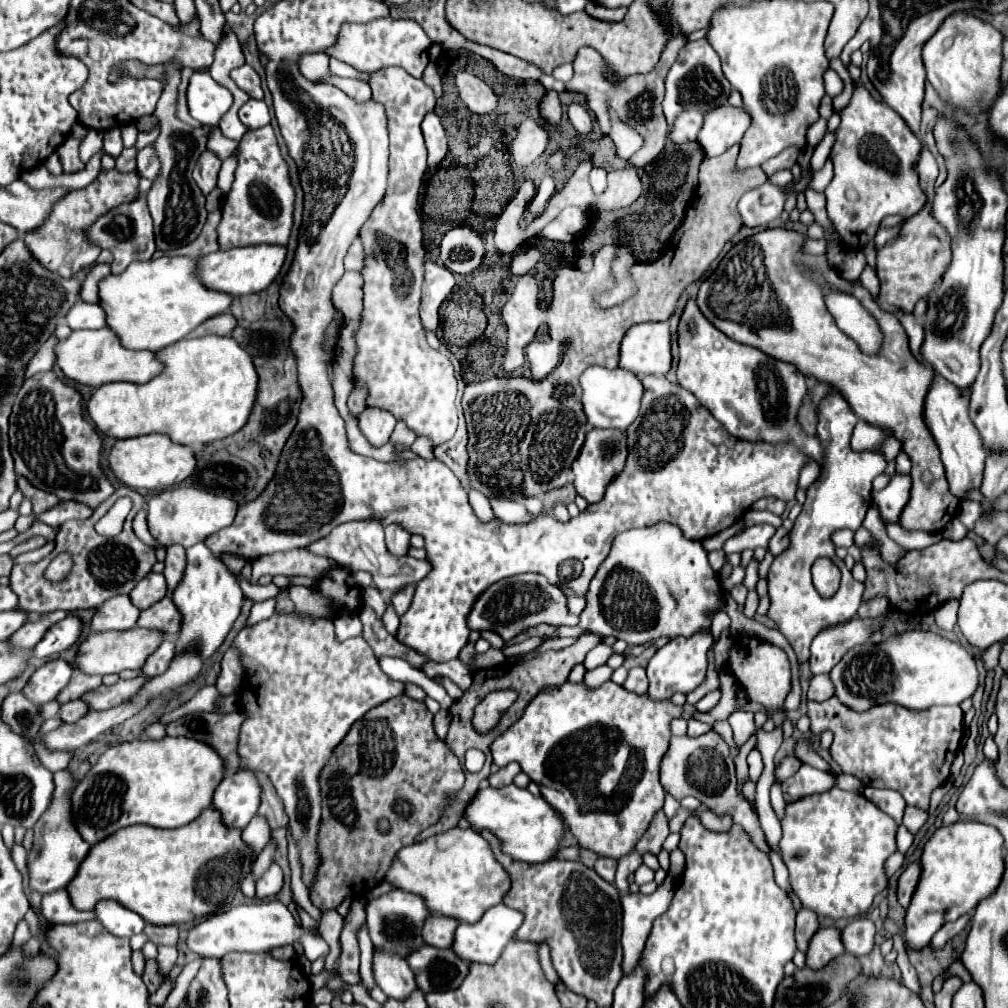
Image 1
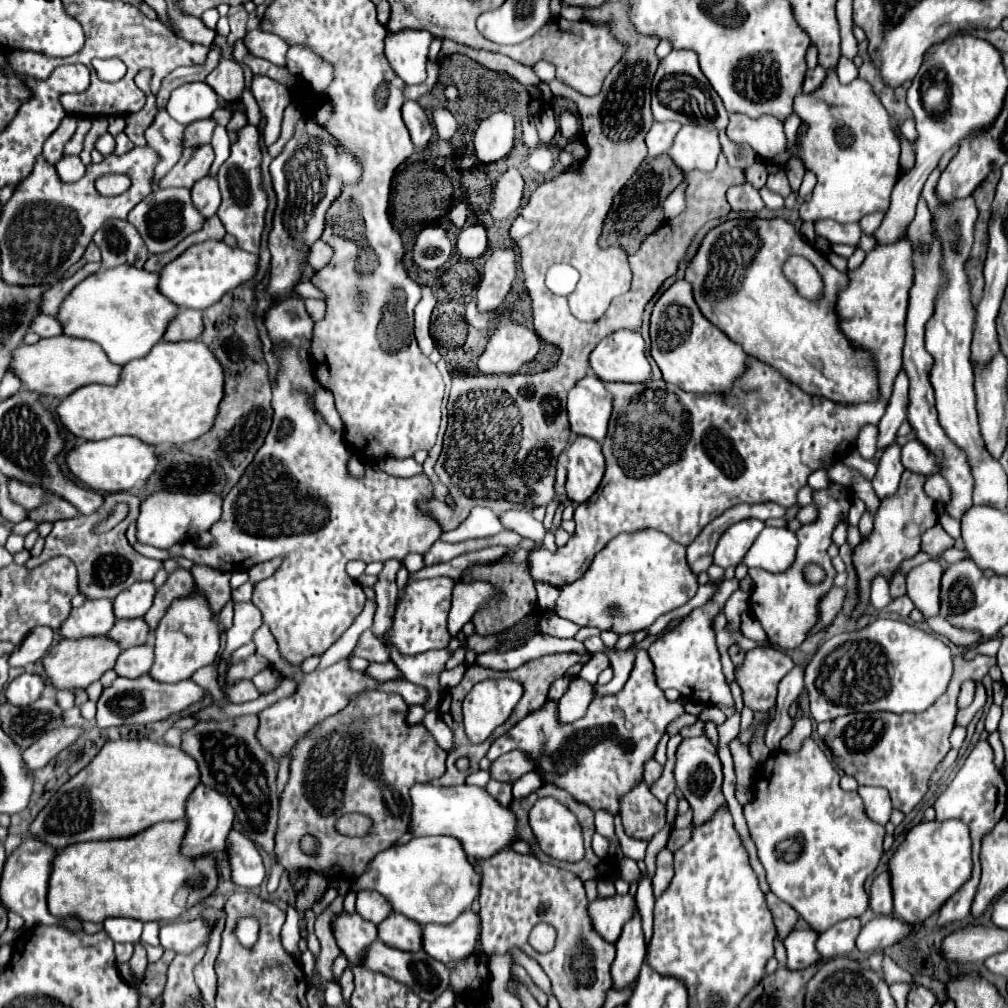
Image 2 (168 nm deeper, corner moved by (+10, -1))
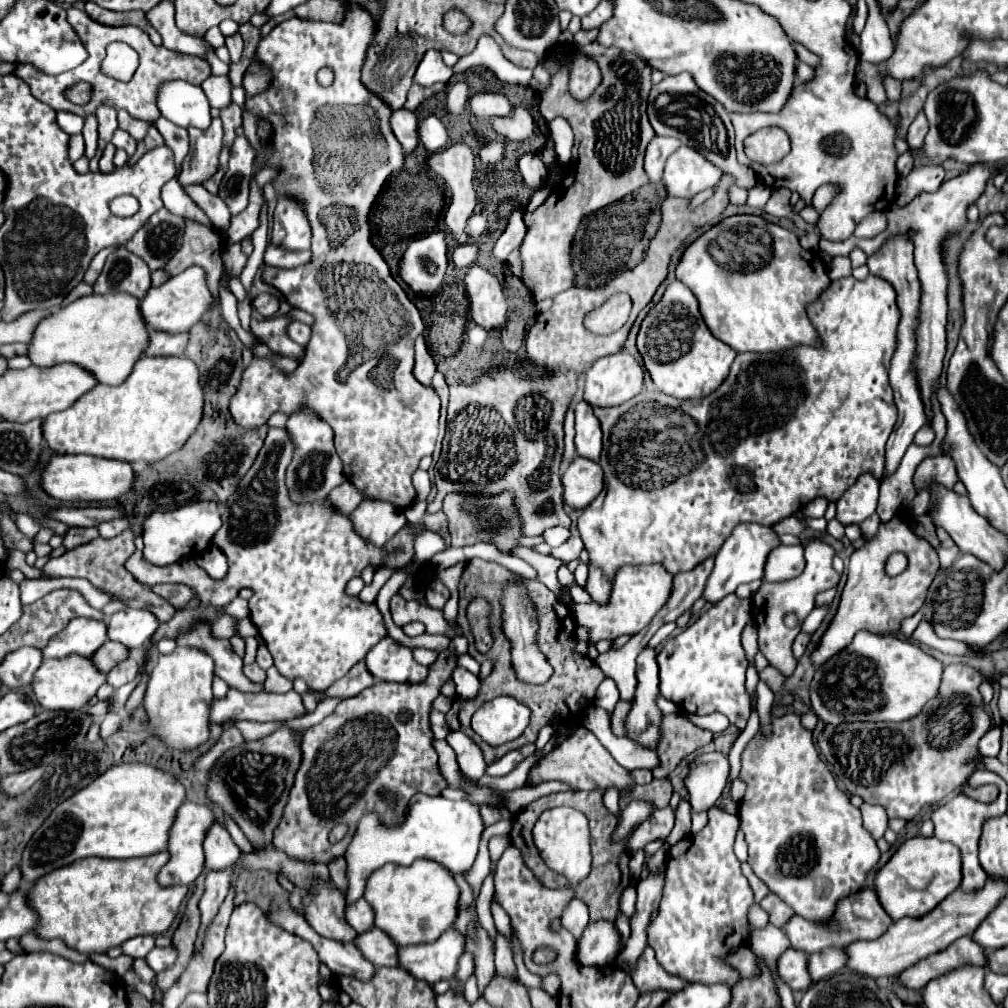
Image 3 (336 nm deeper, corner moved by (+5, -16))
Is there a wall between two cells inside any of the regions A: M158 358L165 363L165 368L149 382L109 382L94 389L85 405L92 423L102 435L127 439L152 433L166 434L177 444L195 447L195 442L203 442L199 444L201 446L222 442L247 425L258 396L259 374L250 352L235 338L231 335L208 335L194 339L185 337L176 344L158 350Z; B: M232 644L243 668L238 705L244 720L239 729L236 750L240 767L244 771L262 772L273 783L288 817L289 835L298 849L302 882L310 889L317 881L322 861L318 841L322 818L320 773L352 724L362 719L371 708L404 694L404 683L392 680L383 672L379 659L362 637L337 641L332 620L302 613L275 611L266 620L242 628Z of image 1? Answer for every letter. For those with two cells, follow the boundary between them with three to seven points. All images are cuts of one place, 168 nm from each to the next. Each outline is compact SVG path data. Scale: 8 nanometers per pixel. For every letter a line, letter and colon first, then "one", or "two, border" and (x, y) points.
A: one
B: one

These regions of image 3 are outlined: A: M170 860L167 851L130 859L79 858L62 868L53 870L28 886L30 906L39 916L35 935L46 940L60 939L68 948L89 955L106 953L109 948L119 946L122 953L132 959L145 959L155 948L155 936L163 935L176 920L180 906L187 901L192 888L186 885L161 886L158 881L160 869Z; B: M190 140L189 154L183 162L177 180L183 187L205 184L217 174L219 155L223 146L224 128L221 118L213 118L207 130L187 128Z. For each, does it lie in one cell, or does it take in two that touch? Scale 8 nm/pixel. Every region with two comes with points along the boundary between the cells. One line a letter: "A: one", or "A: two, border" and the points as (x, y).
A: two, border (155, 935), (142, 934), (129, 937), (119, 947)
B: one

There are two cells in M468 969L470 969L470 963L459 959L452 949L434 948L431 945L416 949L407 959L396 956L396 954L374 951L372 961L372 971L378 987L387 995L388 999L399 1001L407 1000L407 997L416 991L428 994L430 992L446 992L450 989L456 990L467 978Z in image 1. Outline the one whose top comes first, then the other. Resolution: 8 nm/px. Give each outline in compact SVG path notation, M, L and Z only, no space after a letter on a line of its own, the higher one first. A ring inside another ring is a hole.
M425 945L407 957L406 962L415 974L416 983L424 994L456 990L468 976L470 963L459 959L452 949Z
M374 951L372 971L376 984L388 999L404 1001L411 993L420 991L411 966L402 956Z

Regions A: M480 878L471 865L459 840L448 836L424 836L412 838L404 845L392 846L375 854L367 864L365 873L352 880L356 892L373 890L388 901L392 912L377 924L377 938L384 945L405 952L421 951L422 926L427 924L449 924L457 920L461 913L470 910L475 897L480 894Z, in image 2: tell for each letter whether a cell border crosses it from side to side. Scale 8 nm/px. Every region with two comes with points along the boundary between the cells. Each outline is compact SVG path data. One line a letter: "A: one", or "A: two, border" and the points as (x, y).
A: two, border (392, 912), (400, 912), (422, 925)

